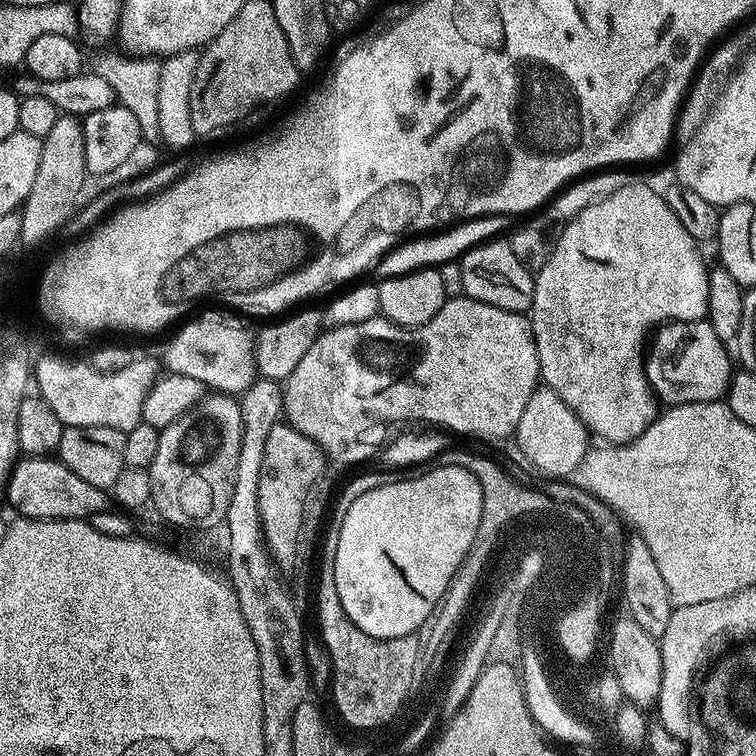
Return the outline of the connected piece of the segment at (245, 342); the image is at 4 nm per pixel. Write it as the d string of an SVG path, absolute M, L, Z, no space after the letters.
M220 310L208 311L212 312L202 313L197 320L192 320L193 318L185 319L175 329L177 332L173 334L172 341L164 348L164 364L168 367L165 369L173 376L195 378L197 382L204 384L205 389L215 390L220 394L242 394L258 378L256 370L256 346L253 333L248 333L248 328L240 321L243 319L239 315L225 314Z

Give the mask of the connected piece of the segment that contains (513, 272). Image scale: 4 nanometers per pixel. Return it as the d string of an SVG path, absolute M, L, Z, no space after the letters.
M493 238L469 249L459 258L458 266L460 284L464 287L461 288L463 295L511 312L524 314L531 309L536 281L533 273L518 258L518 254L514 254L507 239Z

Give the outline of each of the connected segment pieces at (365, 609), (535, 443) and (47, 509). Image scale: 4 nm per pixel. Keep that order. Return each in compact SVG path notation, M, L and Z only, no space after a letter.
M442 465L432 466L428 469L430 469L429 472L424 472L421 476L414 477L413 480L396 478L392 484L379 485L377 489L363 494L362 497L354 501L346 512L344 520L340 522L341 532L338 534L337 557L334 558L334 581L338 588L338 599L342 602L342 607L349 616L350 622L354 622L354 626L358 626L358 630L379 640L403 640L411 637L416 634L412 632L418 631L425 623L424 628L433 619L434 613L441 607L461 564L467 558L468 552L472 550L472 544L478 534L484 509L482 486L478 482L478 478L474 478L474 474L470 474L470 470L466 470L462 466Z
M546 386L537 387L536 392L530 394L530 402L526 402L526 410L522 410L514 433L521 454L544 476L568 476L571 472L573 475L590 451L588 438L589 428Z
M52 456L47 457L25 457L14 467L12 477L9 480L6 498L12 502L13 506L22 514L21 517L32 520L88 520L99 512L107 509L107 493L96 486L91 486L88 482L74 474L59 459Z

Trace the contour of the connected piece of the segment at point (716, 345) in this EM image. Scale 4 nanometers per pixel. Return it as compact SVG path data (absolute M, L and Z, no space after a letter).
M707 319L678 320L657 327L646 352L648 383L668 406L720 400L734 375L728 348L729 345L714 334L714 326Z

